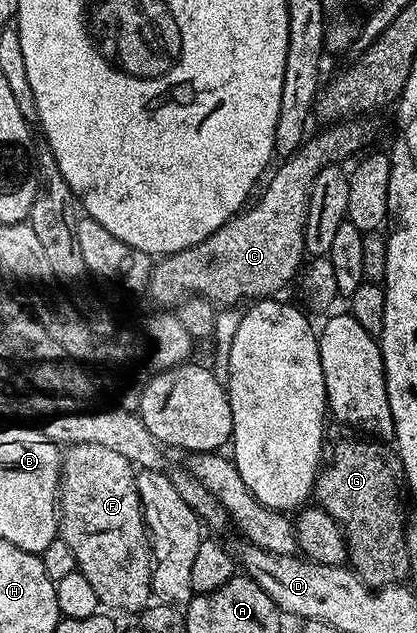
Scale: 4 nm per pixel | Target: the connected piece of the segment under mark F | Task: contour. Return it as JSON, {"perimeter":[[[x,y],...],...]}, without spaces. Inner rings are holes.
{"perimeter":[[[78,443],[69,445],[63,450],[62,460],[60,462],[60,492],[58,494],[58,536],[64,540],[74,551],[76,568],[82,575],[86,575],[98,594],[101,606],[105,610],[121,609],[124,613],[139,614],[148,608],[153,600],[152,596],[152,542],[148,539],[148,526],[144,523],[144,506],[140,503],[138,487],[136,486],[137,470],[132,462],[126,459],[126,455],[118,455],[118,451],[110,451],[110,447],[102,447],[98,443]]]}

